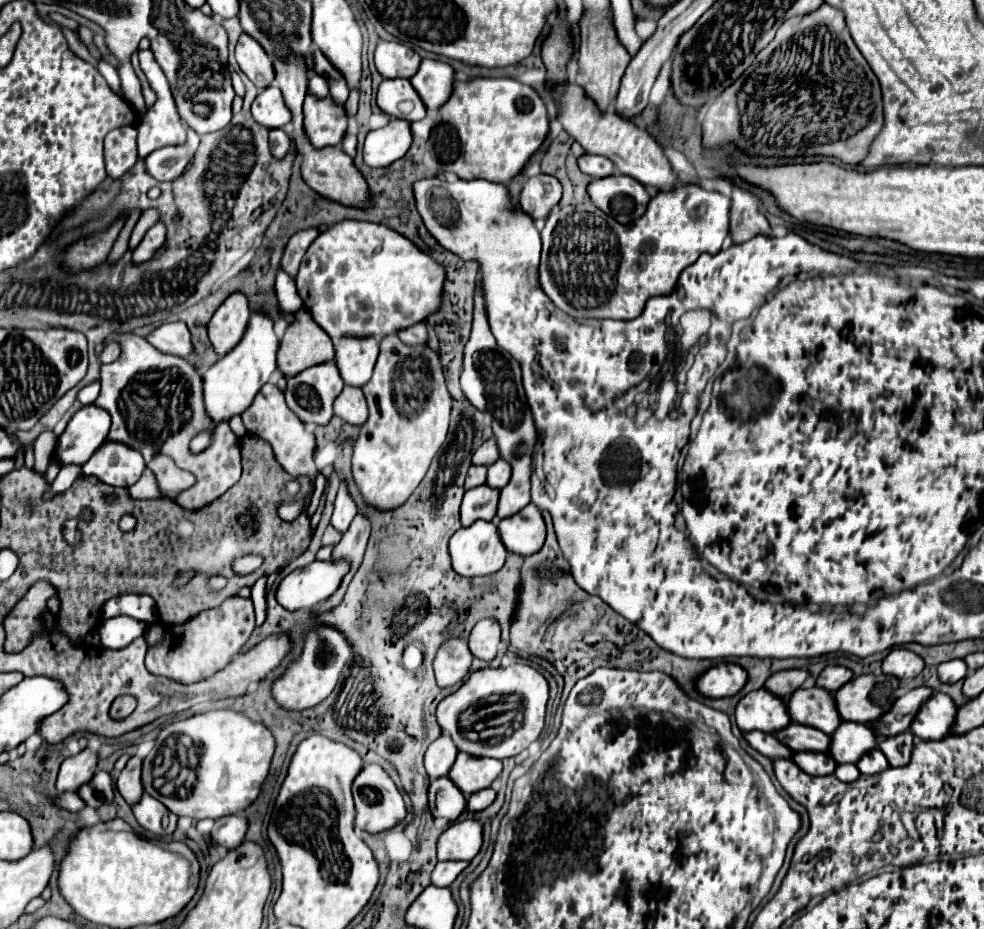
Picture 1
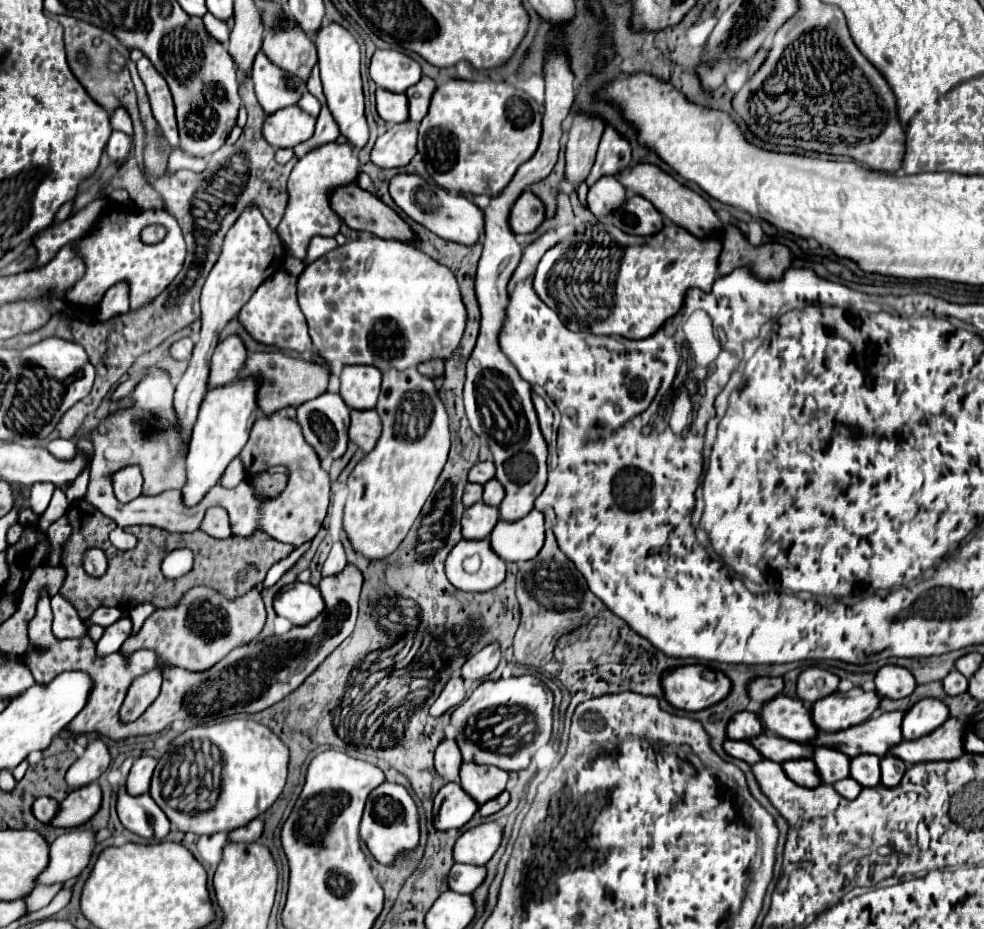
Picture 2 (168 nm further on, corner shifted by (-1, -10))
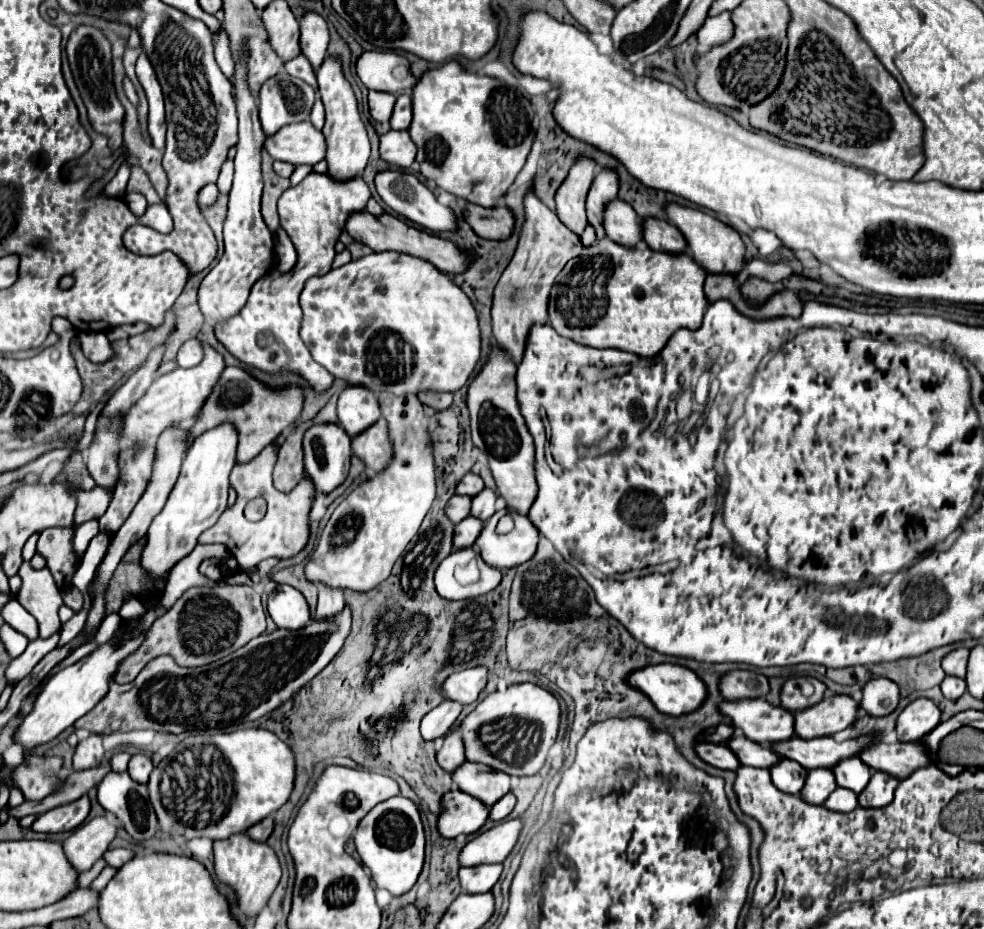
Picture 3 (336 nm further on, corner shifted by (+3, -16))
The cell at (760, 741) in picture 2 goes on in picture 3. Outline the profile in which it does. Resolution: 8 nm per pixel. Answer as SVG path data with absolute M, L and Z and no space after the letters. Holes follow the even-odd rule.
M744 734L732 736L732 740L728 740L728 748L732 748L732 752L738 756L740 764L744 764L744 766L772 768L780 762L780 756L772 748L766 748L762 744L754 744Z

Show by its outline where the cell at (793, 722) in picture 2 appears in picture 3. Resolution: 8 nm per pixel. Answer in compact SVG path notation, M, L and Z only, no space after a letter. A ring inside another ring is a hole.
M764 698L738 702L724 700L720 708L734 728L740 728L744 736L758 744L776 744L794 736L794 714L780 706L772 706Z

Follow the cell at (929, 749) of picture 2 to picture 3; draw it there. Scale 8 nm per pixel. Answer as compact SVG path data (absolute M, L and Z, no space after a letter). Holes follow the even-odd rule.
M876 742L876 748L868 748L860 760L864 760L872 770L884 770L900 780L910 776L916 768L932 764L926 746L920 742Z

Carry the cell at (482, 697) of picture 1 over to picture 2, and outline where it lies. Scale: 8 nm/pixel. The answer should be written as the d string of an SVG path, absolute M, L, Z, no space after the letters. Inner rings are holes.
M536 676L482 682L472 692L472 696L452 712L450 724L456 732L458 744L454 740L444 740L436 748L434 764L438 774L446 782L458 782L458 770L462 760L498 766L506 772L518 772L528 768L534 752L540 746L548 744L552 736L552 708L552 690Z

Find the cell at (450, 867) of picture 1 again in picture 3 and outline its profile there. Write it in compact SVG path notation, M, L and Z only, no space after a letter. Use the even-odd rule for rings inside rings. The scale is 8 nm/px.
M482 864L472 868L460 868L458 880L464 892L468 894L482 894L488 892L500 878L502 864Z

